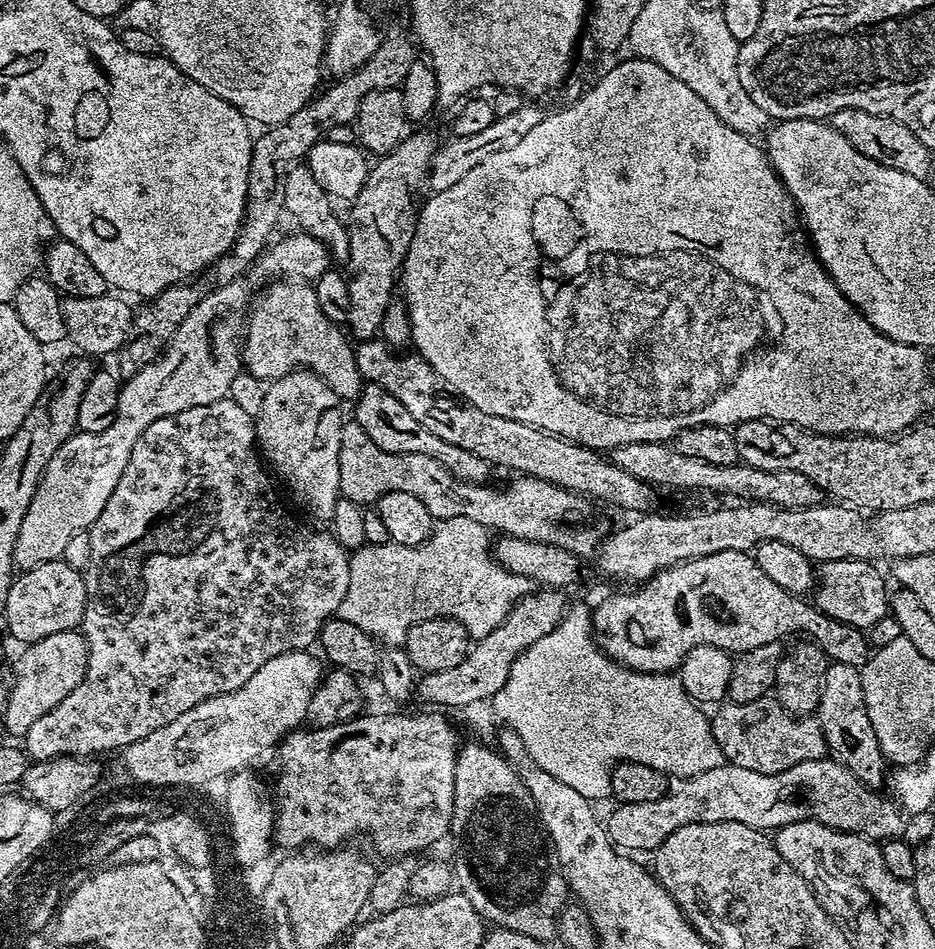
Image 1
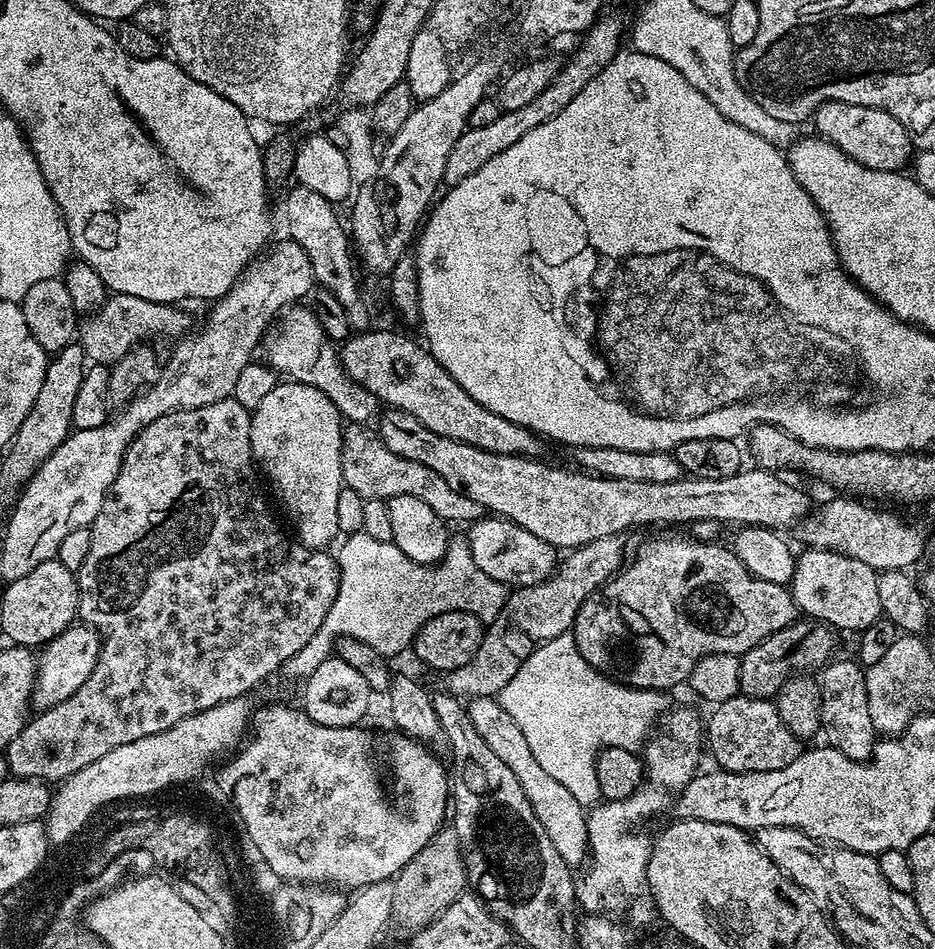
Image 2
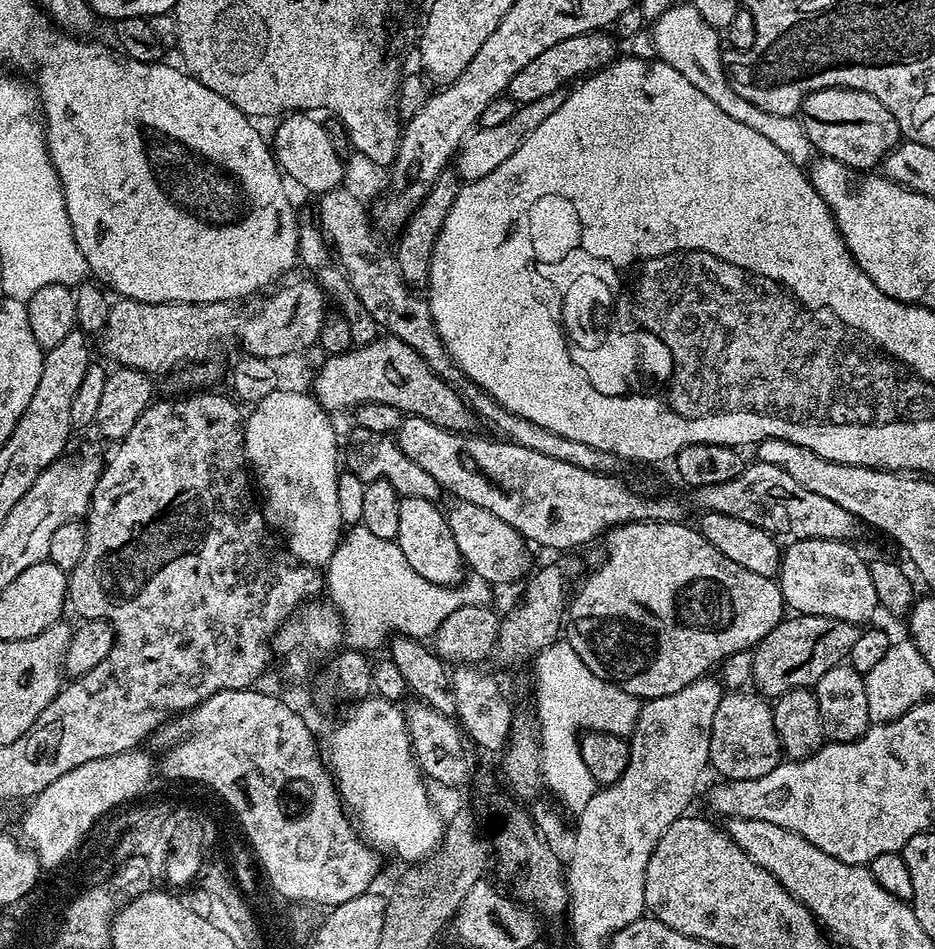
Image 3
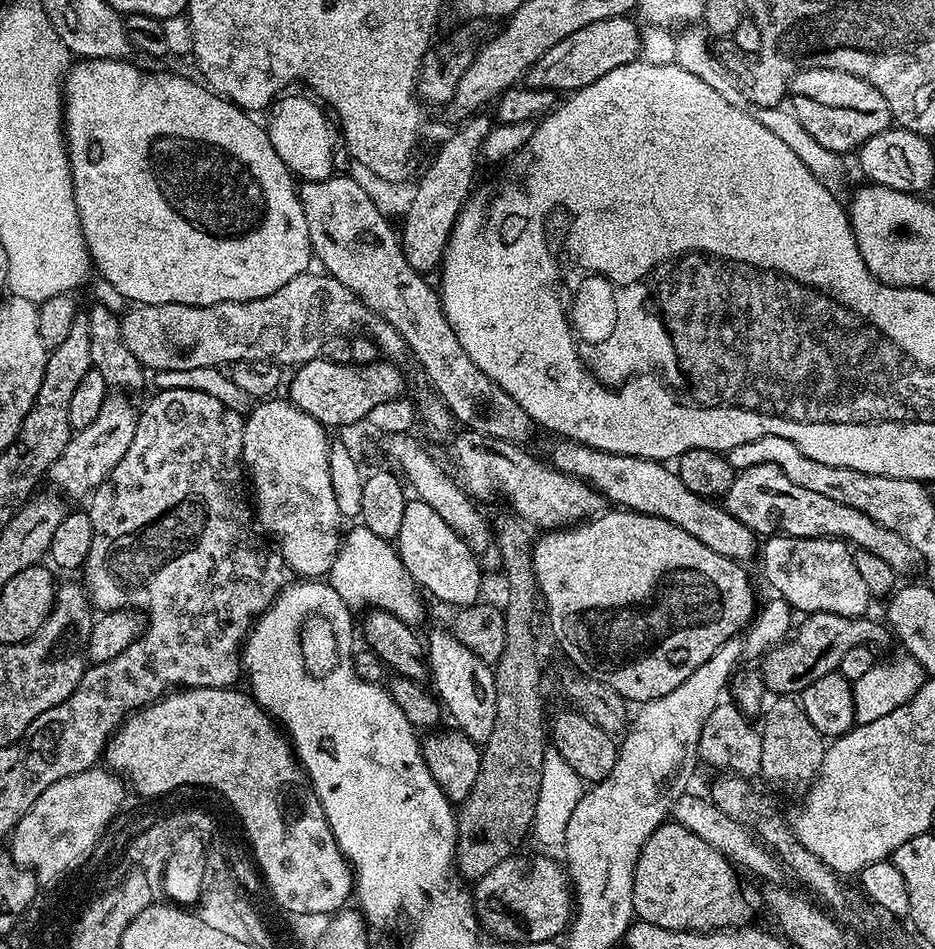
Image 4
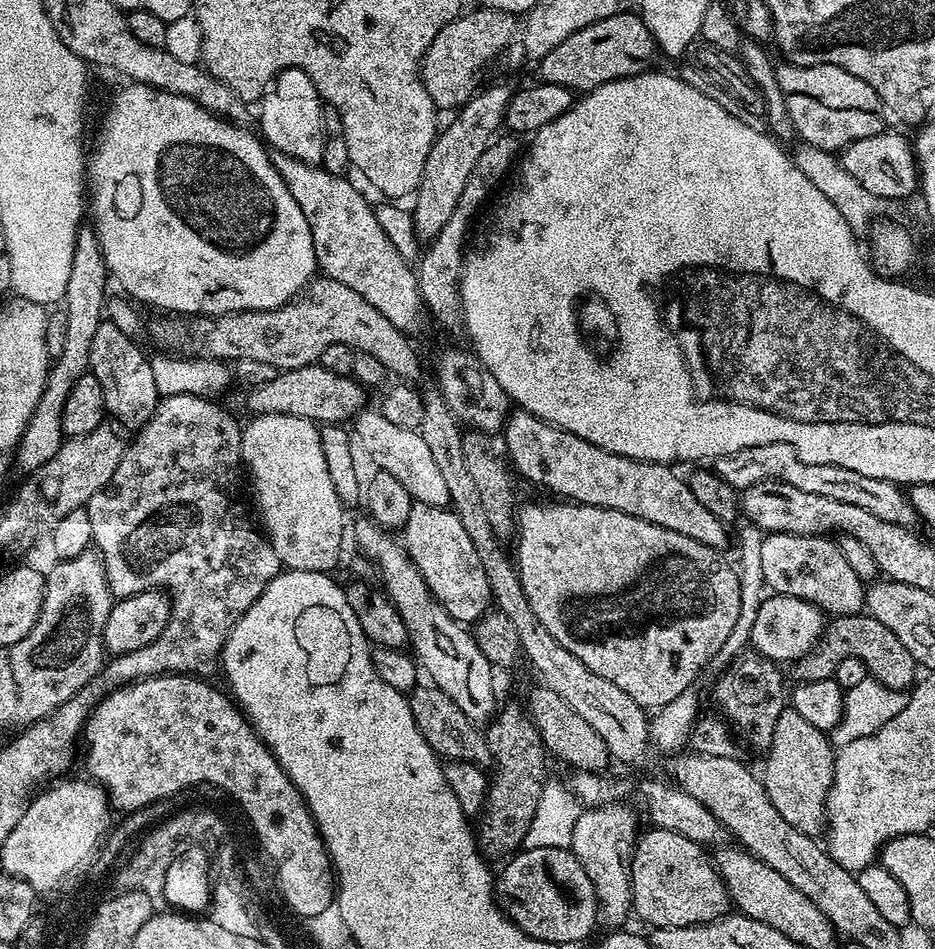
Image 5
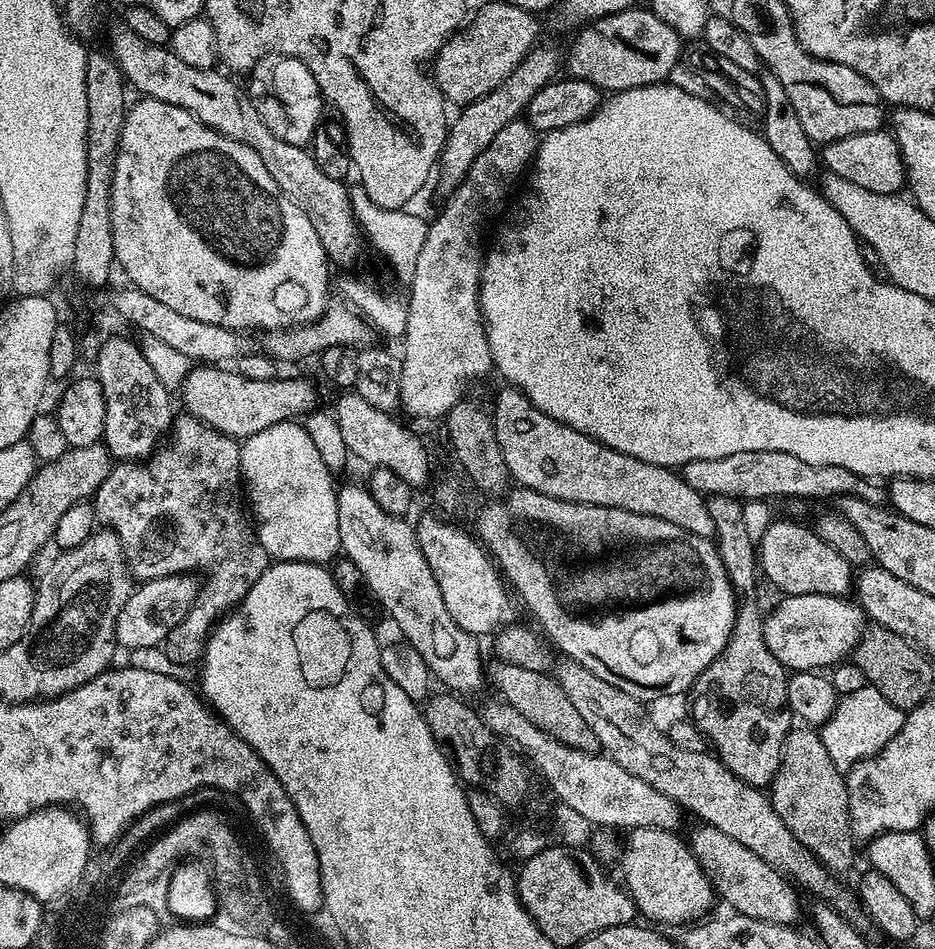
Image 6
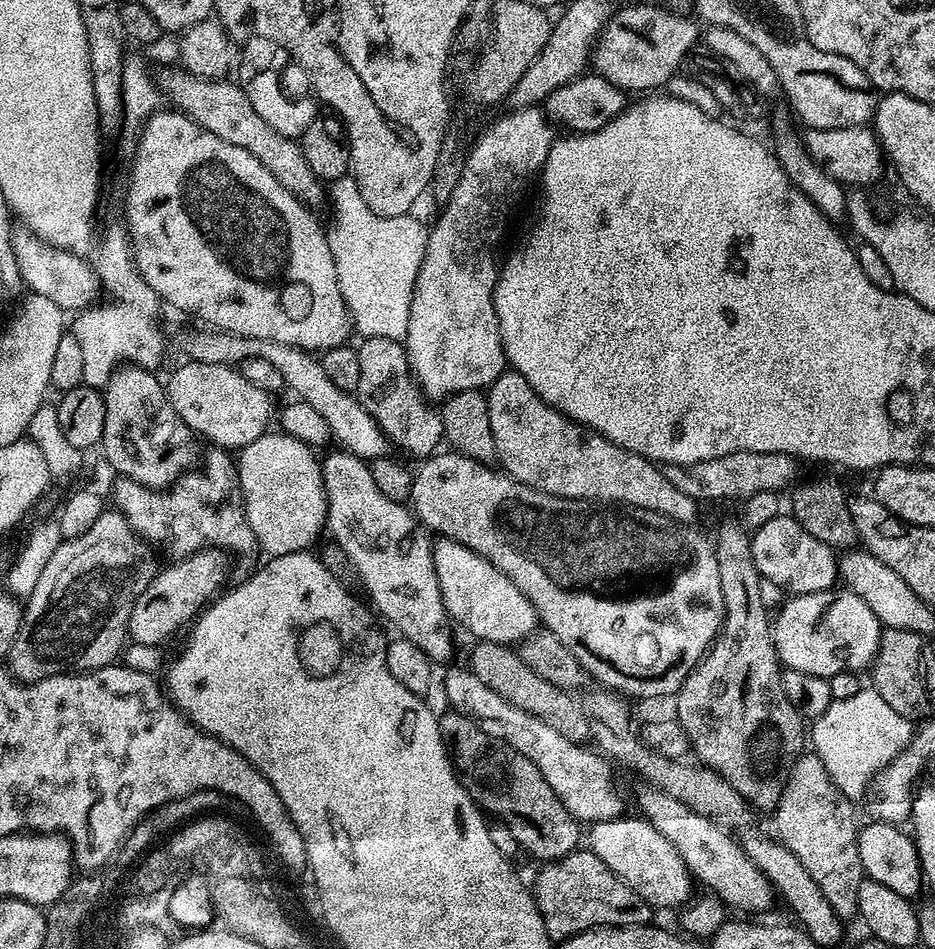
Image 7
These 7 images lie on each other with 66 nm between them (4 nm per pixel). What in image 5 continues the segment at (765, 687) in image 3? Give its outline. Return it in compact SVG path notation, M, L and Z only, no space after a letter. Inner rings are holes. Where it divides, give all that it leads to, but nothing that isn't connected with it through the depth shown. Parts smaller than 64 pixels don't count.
M867 614L835 617L825 627L815 648L795 661L791 668L793 674L797 676L795 678L797 681L818 682L835 677L838 662L842 662L842 658L851 656L862 658L862 662L866 662L869 677L882 682L882 686L887 688L908 690L915 685L918 679L918 665L916 659L910 654L910 650L906 650L906 646L898 642L894 630L882 626L878 618Z

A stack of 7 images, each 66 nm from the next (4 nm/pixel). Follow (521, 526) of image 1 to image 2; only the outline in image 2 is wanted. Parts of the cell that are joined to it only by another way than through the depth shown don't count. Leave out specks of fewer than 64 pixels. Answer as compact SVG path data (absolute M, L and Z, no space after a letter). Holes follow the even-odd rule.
M349 423L344 428L344 441L342 442L342 478L343 487L354 490L364 500L383 500L385 502L398 494L410 494L414 498L426 502L434 514L438 514L441 520L468 520L475 522L485 515L486 509L474 498L466 498L458 490L454 490L447 484L442 474L434 474L430 466L422 466L422 462L410 462L410 458L402 458L394 454L380 441L375 431L363 424Z

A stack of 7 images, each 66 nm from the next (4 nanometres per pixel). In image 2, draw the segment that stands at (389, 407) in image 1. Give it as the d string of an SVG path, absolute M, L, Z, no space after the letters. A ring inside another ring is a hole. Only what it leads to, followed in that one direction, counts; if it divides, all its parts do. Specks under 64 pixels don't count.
M388 408L387 410L381 411L378 416L378 425L380 424L380 428L378 427L378 435L380 437L380 441L383 442L386 447L390 450L394 450L394 454L398 454L402 458L410 458L410 462L422 462L422 466L430 466L430 470L434 470L434 474L442 474L442 478L446 478L446 482L450 487L454 490L458 490L462 494L466 494L466 498L474 498L474 502L478 502L483 505L486 510L489 510L491 513L494 513L497 517L503 518L505 520L513 520L518 526L522 526L526 530L530 530L530 534L535 534L536 537L542 538L542 542L546 542L550 546L554 546L557 550L571 550L573 548L581 548L586 542L594 542L594 538L606 538L610 534L624 534L629 530L627 528L638 528L642 524L688 524L688 526L694 526L698 522L706 522L707 520L714 520L721 525L727 526L728 523L732 523L732 526L753 526L753 527L765 527L771 528L773 530L783 528L782 526L789 524L789 526L795 525L797 522L804 519L805 516L809 515L810 508L808 508L808 496L803 492L800 488L795 488L794 485L791 484L788 480L783 480L783 475L777 474L775 471L762 468L759 466L751 466L752 468L745 467L738 474L734 474L730 478L702 478L701 476L690 476L687 474L681 475L680 479L675 480L674 482L626 482L625 480L611 480L610 478L606 478L605 476L594 476L589 474L584 470L577 470L575 467L572 468L551 468L548 464L543 464L543 459L533 458L530 456L511 456L510 454L494 454L493 452L487 452L486 450L478 450L478 446L466 446L466 442L454 442L450 438L442 438L442 434L434 434L434 430L430 430L426 426L422 426L422 422L418 422L418 418L414 418L414 414L406 414L400 408Z

